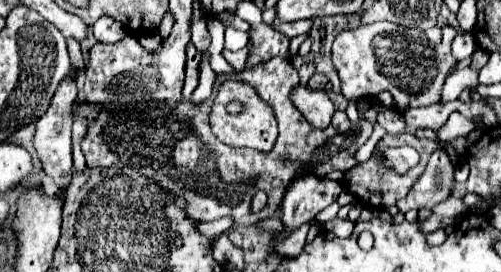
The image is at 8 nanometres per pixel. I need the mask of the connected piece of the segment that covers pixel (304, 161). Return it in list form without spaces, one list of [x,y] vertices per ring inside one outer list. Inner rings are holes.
[[[275,57],[267,63],[259,63],[249,71],[217,75],[217,85],[223,81],[243,81],[249,83],[257,95],[271,105],[273,115],[279,123],[279,137],[273,151],[263,153],[257,149],[235,149],[229,147],[211,133],[209,111],[205,105],[193,105],[191,101],[181,101],[179,107],[165,103],[151,103],[147,109],[125,109],[125,105],[109,105],[103,109],[95,123],[89,125],[87,135],[81,143],[87,165],[93,167],[137,167],[153,183],[161,183],[169,177],[169,185],[161,187],[173,195],[173,199],[185,201],[185,211],[195,221],[215,221],[221,217],[231,217],[235,227],[249,227],[259,219],[271,217],[279,203],[287,183],[303,169],[317,175],[327,175],[331,171],[347,171],[353,167],[353,123],[347,113],[337,111],[327,129],[317,129],[309,125],[301,111],[293,107],[289,93],[299,83],[297,69],[291,61]],[[257,189],[263,189],[269,197],[267,207],[253,215],[249,211],[249,201]]]

